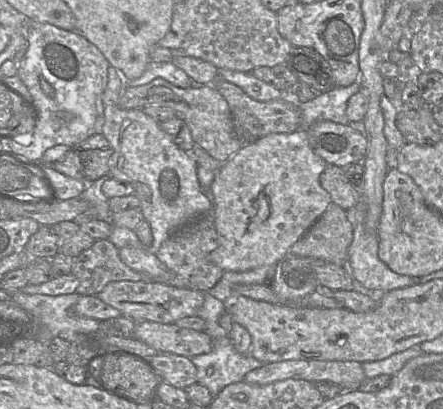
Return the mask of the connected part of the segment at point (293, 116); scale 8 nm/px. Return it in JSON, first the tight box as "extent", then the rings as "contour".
{"extent":[214,79,300,146],"contour":[[[217,79],[214,87],[229,105],[235,133],[241,146],[250,145],[269,134],[288,134],[300,128],[299,104],[289,96],[268,102],[259,102],[249,97],[240,87],[223,79]]]}

